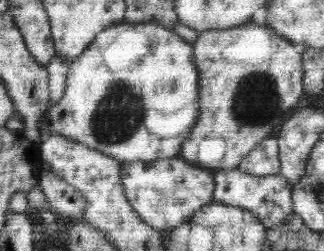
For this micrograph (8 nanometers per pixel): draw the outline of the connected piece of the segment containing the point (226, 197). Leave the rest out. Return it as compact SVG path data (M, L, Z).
M237 168L214 172L214 201L254 212L267 230L272 229L272 226L286 225L294 215L291 195L292 187L279 173L260 177Z

